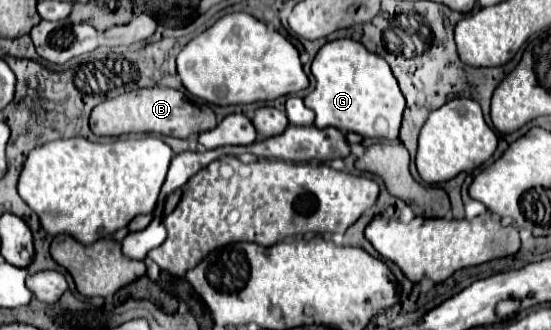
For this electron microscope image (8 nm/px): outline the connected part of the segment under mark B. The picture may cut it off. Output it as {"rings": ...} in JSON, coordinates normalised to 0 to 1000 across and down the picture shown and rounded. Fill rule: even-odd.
{"rings":[[[263,264],[230,276],[216,294],[180,312],[165,336],[165,397],[187,415],[216,415],[223,403],[292,403],[336,421],[383,385],[390,385],[390,342],[379,330],[379,318],[368,318],[365,330],[310,264]]]}

